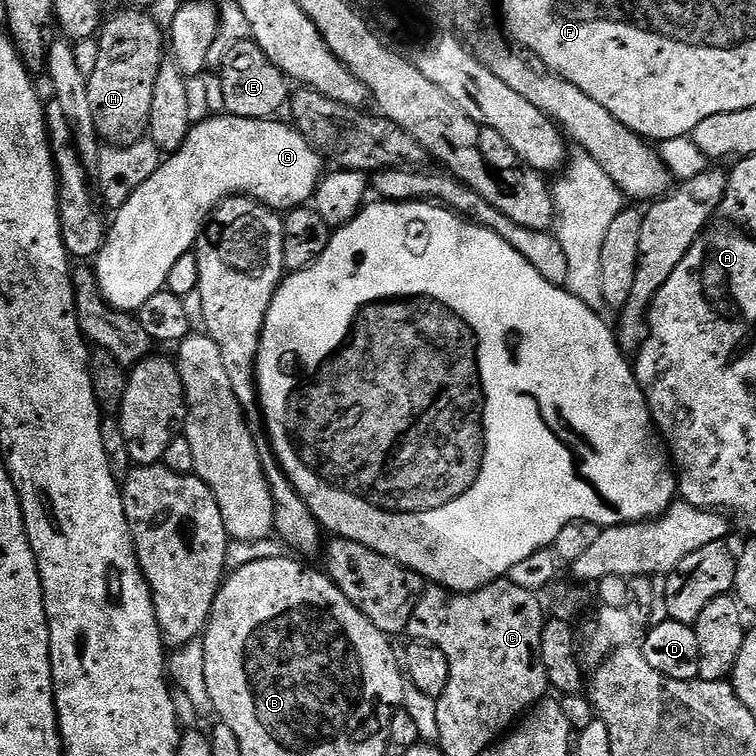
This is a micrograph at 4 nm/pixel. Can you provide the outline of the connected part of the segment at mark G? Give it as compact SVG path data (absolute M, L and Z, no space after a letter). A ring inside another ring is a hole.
M227 114L197 119L186 134L186 142L177 152L171 153L126 198L121 208L115 209L110 227L104 237L102 250L94 257L94 271L100 293L110 307L120 312L139 313L142 302L154 294L165 291L167 275L174 262L191 253L196 247L198 234L204 228L217 205L230 196L251 196L259 204L273 210L291 210L307 205L315 197L321 176L325 175L326 164L311 142L291 123L279 124L279 119L251 120Z

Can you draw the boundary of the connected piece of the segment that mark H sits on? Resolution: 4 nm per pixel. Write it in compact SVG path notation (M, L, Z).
M129 7L128 12L120 12L103 21L98 33L100 49L98 63L94 66L94 74L88 78L90 90L90 114L94 114L94 126L98 130L101 141L105 145L125 148L137 144L148 134L150 122L150 105L154 102L154 82L158 70L166 58L166 32L160 29L160 24L148 10Z

